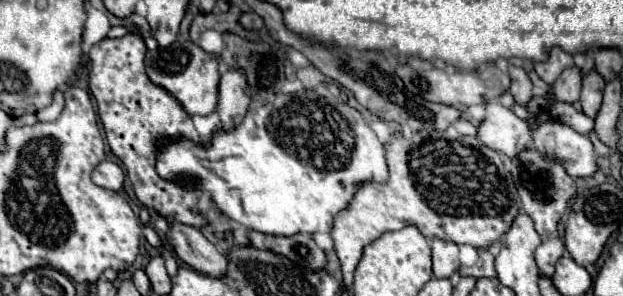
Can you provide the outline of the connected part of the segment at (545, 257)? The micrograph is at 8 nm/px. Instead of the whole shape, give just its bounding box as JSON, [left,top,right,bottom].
[536,237,564,277]

